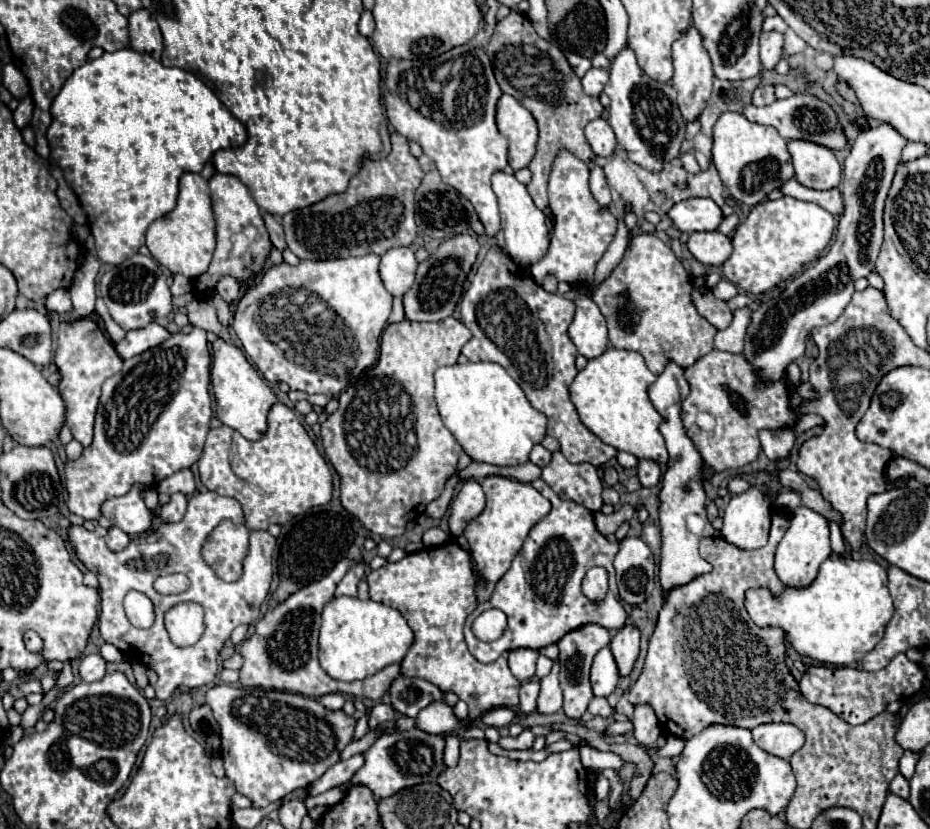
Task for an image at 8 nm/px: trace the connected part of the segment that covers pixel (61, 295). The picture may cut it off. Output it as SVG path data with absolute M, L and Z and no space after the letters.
M57 289L55 293L51 293L45 305L47 305L47 311L57 311L57 313L69 313L73 309L69 291L63 291L63 289Z

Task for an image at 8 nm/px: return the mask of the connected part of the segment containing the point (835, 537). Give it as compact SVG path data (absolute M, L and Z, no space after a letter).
M829 521L829 529L831 529L831 549L835 553L845 553L845 541L843 541L843 535L839 531L839 525L835 521Z

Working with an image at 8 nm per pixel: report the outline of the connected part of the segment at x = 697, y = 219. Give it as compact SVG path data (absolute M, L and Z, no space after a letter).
M709 199L681 201L673 205L667 215L673 219L675 227L685 233L715 231L723 221L721 209L717 207L715 201L709 201Z

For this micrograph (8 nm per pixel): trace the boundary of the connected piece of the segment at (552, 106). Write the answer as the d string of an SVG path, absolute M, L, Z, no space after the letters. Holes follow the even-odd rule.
M511 11L507 17L503 17L497 23L495 33L485 51L493 63L495 77L501 91L515 97L537 121L539 141L537 141L537 151L529 163L529 171L533 179L527 185L527 191L533 197L535 205L539 209L545 209L548 206L547 181L555 157L561 151L571 151L579 159L585 161L593 159L593 151L583 135L583 129L589 121L597 119L603 113L603 105L599 103L597 97L583 93L581 81L573 73L561 49L541 39L535 33L531 21L525 15L519 15L517 11ZM521 45L533 45L539 51L505 51L507 47L521 47Z

